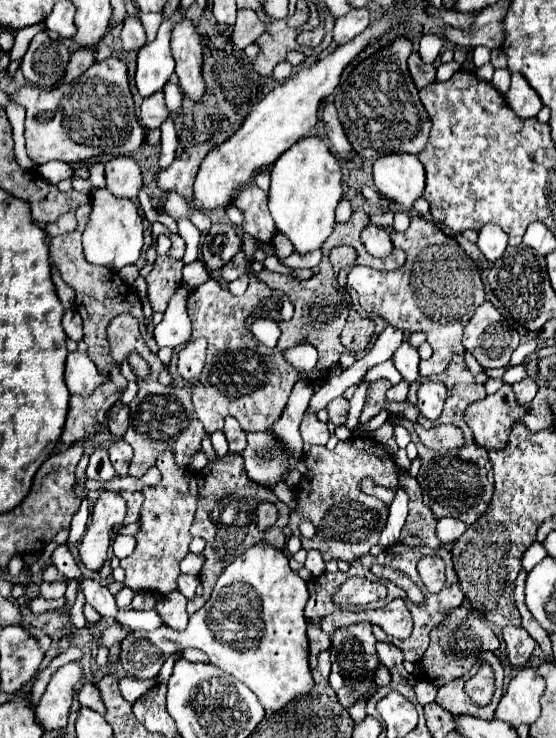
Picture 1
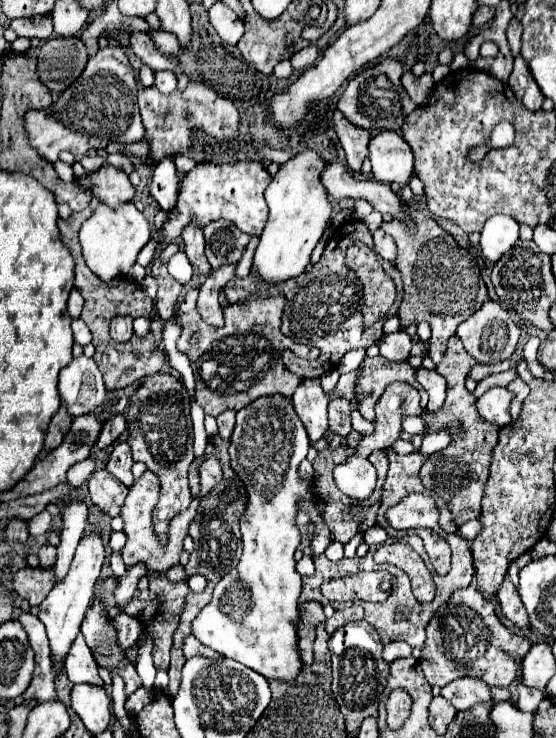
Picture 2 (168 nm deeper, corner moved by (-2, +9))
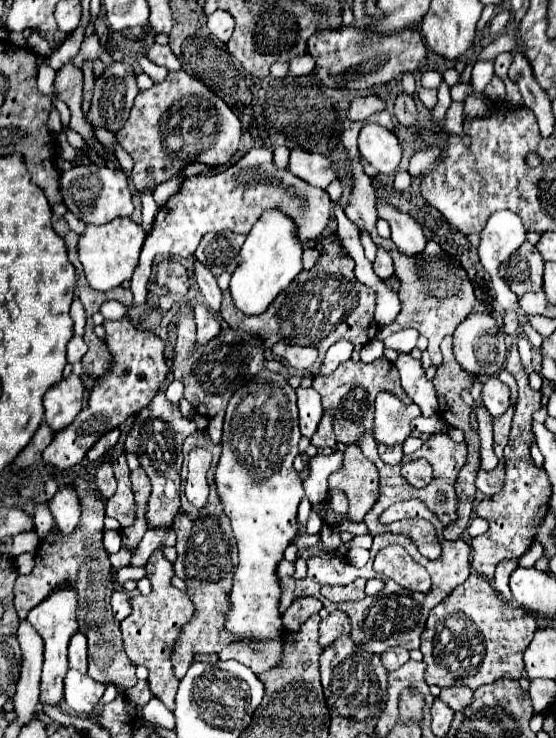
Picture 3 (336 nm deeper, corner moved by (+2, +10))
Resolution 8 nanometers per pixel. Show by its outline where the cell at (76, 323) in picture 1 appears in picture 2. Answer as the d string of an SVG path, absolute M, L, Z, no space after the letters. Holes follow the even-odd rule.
M74 319L72 321L72 331L74 331L74 341L80 345L80 347L84 347L84 345L88 345L90 343L90 331L88 331L88 327L84 325L84 321L82 319Z

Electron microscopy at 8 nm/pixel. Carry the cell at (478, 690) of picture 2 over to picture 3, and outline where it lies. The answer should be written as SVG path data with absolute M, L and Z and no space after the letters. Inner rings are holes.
M452 686L452 688L442 688L438 696L444 704L448 704L454 712L464 710L470 700L472 700L472 690L468 686Z

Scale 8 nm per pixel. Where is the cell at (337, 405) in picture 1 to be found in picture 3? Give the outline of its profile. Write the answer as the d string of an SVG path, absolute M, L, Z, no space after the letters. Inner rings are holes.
M326 412L320 420L320 426L316 430L316 434L312 436L312 444L316 448L336 448L336 436L334 436L334 428L332 428L332 416Z

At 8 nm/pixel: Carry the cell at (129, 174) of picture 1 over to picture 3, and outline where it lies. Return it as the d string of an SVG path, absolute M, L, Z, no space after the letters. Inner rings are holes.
M76 164L62 174L60 192L64 196L66 208L86 224L108 224L118 216L130 216L134 204L132 204L132 194L128 190L126 174L122 170L110 170L106 166L94 166L94 164L88 164L86 168L90 170L84 170L82 174L82 166ZM82 176L84 176L84 184L82 184Z

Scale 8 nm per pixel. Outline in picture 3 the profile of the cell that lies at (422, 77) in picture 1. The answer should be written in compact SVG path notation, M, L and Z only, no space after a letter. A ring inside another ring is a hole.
M400 92L394 102L394 114L402 126L418 126L418 110L414 104L414 96Z

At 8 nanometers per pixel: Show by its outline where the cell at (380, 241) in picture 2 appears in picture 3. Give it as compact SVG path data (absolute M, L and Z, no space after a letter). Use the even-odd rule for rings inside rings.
M378 248L378 254L376 254L376 260L374 260L374 272L378 278L388 278L394 274L394 268L392 268L392 256L386 248Z

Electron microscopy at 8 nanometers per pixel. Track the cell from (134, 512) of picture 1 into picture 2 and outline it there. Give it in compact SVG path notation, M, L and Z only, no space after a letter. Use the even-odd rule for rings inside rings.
M98 469L92 473L88 481L88 491L92 503L114 518L120 514L129 489L106 469ZM94 487L96 487L96 495L94 495Z

